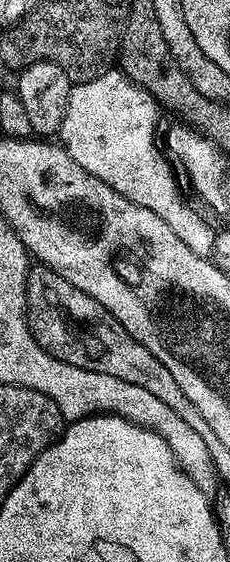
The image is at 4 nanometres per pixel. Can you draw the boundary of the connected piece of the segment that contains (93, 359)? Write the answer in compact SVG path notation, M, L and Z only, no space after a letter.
M33 266L29 270L29 281L25 287L25 317L29 319L29 329L37 340L37 345L49 353L54 360L62 360L76 368L99 374L111 374L111 378L119 378L123 382L131 382L131 386L143 386L143 390L151 390L155 398L160 398L166 406L171 406L175 414L183 422L187 422L189 432L193 436L205 436L209 432L207 422L203 422L203 414L191 403L191 398L179 390L175 378L168 372L167 366L143 346L143 342L135 342L123 326L95 298L83 294L71 282L67 282L50 268Z

